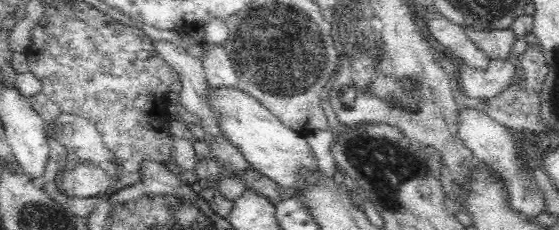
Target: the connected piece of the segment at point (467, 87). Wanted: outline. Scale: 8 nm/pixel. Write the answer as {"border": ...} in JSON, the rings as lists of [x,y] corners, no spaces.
{"border":[[[492,60],[485,72],[474,70],[466,64],[461,64],[461,67],[459,85],[462,93],[470,98],[493,98],[506,91],[506,87],[512,87],[516,81],[516,69],[509,61]]]}

